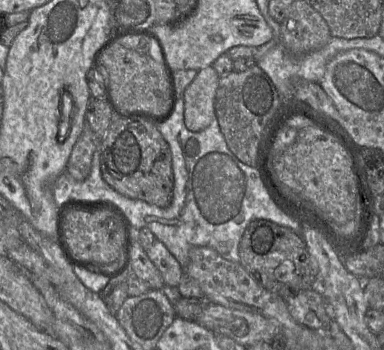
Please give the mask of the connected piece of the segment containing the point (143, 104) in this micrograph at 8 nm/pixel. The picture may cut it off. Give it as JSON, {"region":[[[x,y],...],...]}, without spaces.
{"region":[[[115,43],[101,55],[100,64],[107,75],[110,100],[117,109],[155,116],[167,111],[170,105],[167,76],[162,65],[148,54],[139,54]]]}

